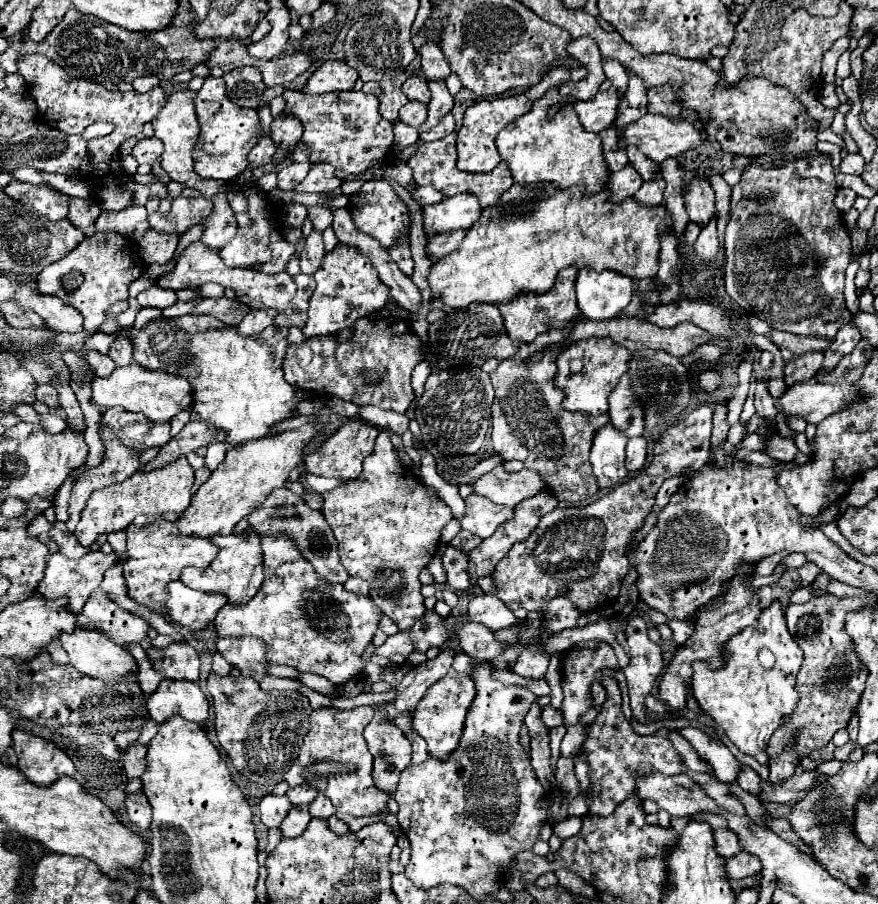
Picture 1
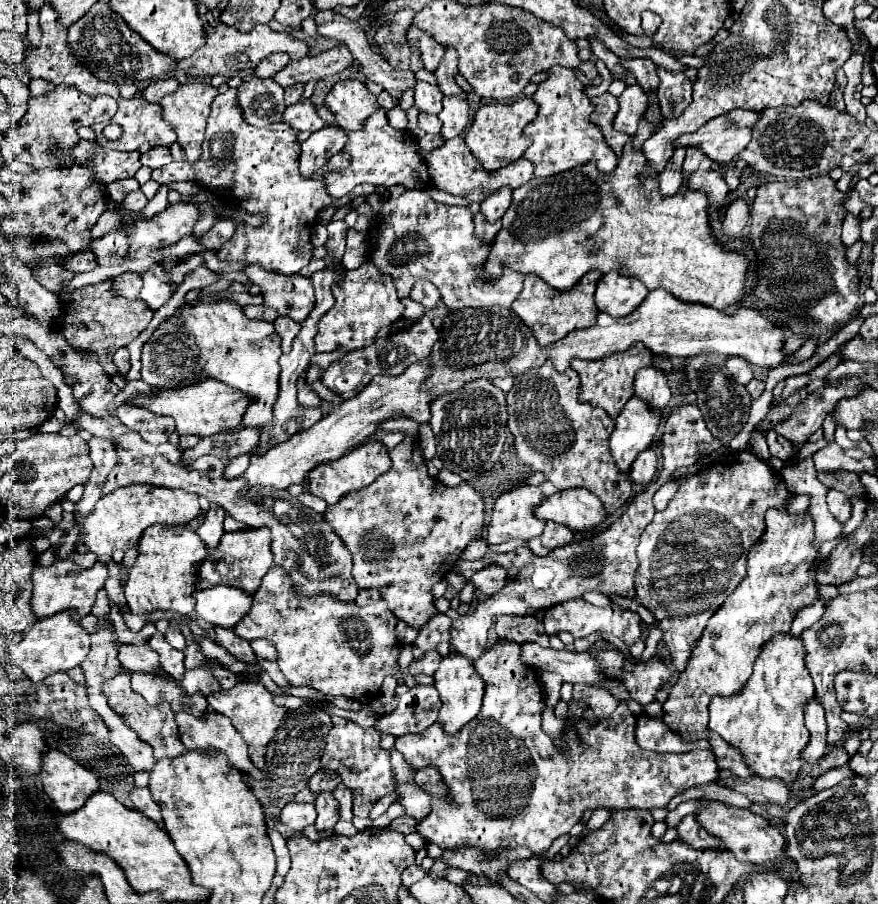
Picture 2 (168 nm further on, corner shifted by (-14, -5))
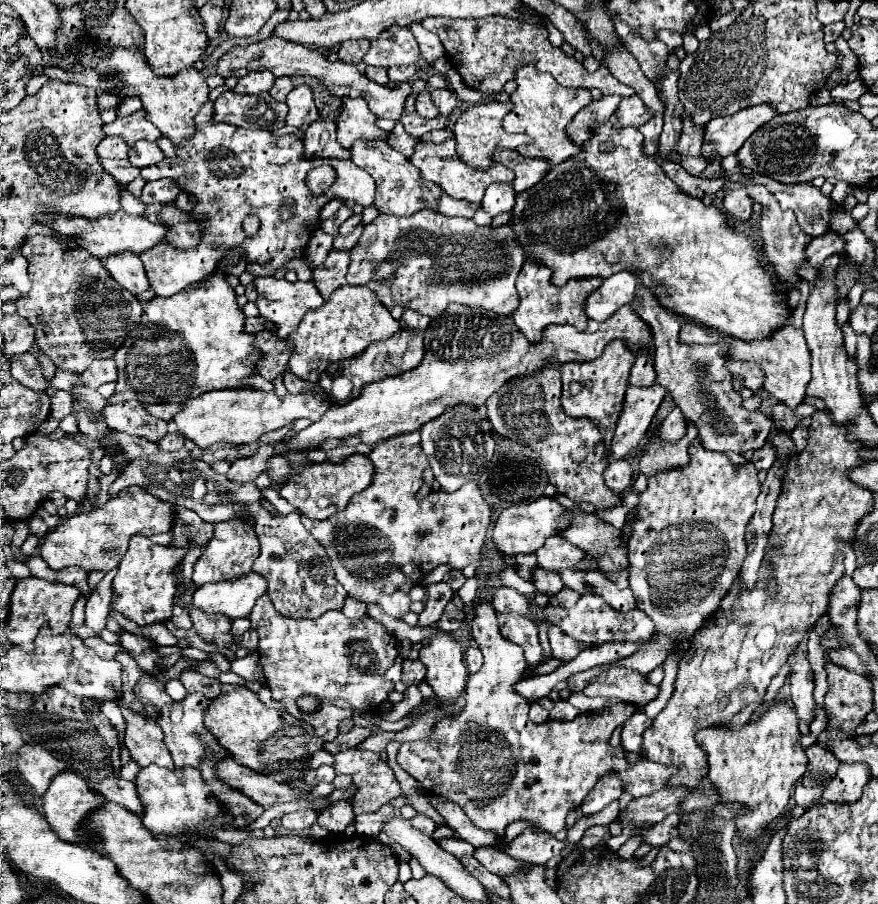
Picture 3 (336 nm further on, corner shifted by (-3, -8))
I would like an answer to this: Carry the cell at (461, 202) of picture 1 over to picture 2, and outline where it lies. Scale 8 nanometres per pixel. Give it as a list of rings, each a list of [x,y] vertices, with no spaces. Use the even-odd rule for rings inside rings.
[[[501,187],[501,189],[497,189],[495,193],[491,193],[491,195],[481,203],[481,209],[483,209],[487,221],[495,223],[495,221],[499,221],[499,219],[505,215],[505,211],[507,211],[509,205],[511,205],[511,193],[513,193],[511,187]]]

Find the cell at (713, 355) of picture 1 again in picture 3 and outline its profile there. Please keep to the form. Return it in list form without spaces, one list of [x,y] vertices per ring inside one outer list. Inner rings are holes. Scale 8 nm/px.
[[[728,360],[726,362],[728,372],[732,376],[740,376],[742,384],[746,388],[750,388],[752,392],[756,392],[758,388],[762,388],[762,380],[764,380],[764,372],[760,370],[760,366],[756,366],[754,362],[738,362],[738,360]]]

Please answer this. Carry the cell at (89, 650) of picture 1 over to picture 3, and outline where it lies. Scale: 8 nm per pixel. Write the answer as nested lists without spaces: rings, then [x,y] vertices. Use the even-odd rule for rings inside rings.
[[[116,700],[124,720],[126,720],[126,730],[124,730],[124,746],[130,750],[132,758],[140,766],[150,766],[158,764],[164,768],[174,768],[172,756],[168,748],[164,746],[164,734],[162,728],[156,724],[156,714],[148,708],[144,708],[146,716],[142,714],[132,714],[128,706],[124,706],[120,700]]]

